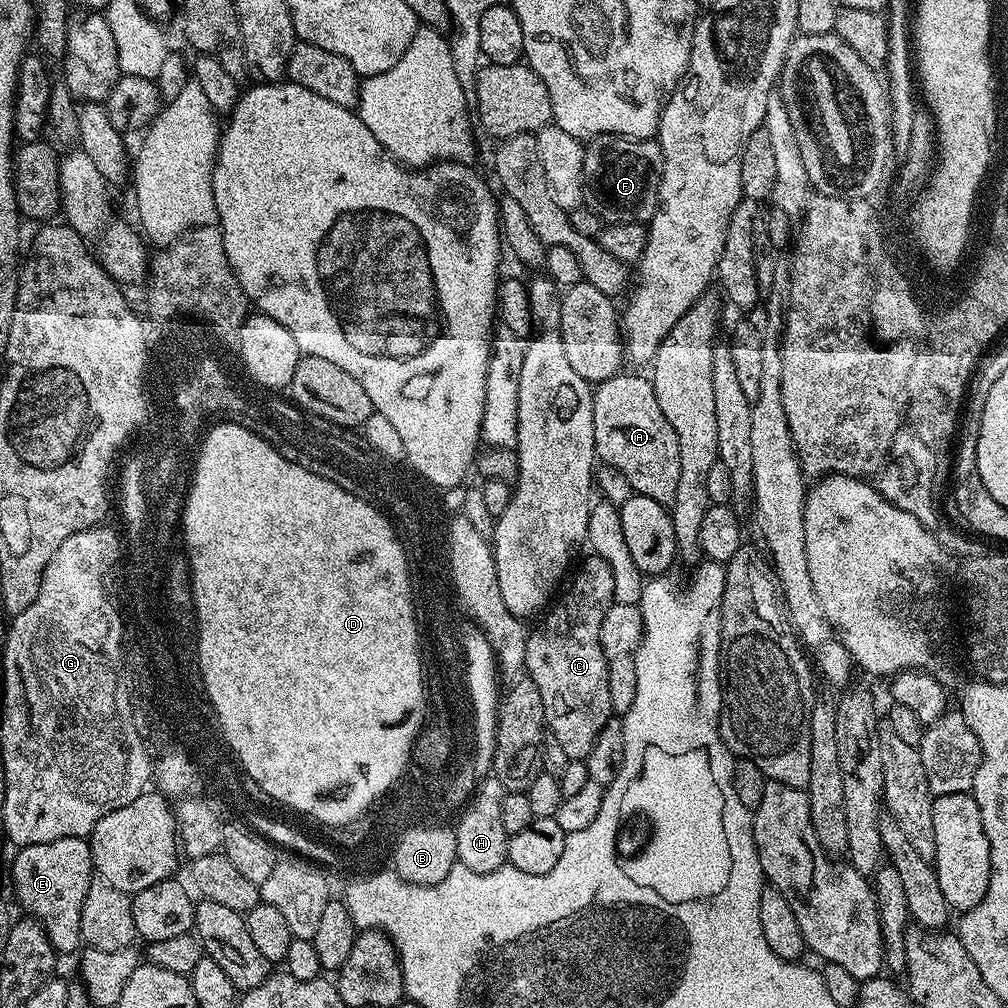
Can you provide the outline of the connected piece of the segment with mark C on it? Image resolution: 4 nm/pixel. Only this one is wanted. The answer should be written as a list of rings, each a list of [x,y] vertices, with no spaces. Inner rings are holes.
[[[588,554],[578,564],[575,565],[576,573],[574,568],[566,583],[559,589],[558,595],[551,601],[550,607],[539,617],[540,625],[529,631],[524,659],[527,679],[532,680],[542,693],[542,710],[547,731],[558,738],[558,746],[566,750],[569,760],[584,760],[588,757],[602,726],[606,726],[613,715],[608,681],[609,657],[604,655],[600,635],[602,618],[606,618],[606,610],[614,603],[614,574],[610,574],[610,566],[606,566],[604,559],[595,554]]]

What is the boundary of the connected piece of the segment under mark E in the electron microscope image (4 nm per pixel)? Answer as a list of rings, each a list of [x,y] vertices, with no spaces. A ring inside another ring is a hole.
[[[83,836],[54,842],[26,844],[12,860],[12,888],[27,915],[44,927],[57,953],[79,953],[82,948],[82,902],[94,879],[92,846]]]

